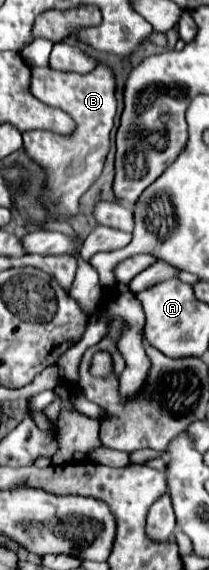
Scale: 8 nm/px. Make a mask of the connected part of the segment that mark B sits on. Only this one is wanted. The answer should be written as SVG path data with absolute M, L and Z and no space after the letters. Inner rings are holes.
M30 65L30 93L40 93L40 101L66 111L76 121L72 137L56 135L52 131L24 131L26 155L46 171L46 191L40 201L56 219L70 221L78 213L80 197L100 177L104 159L108 155L108 137L116 115L116 79L110 65L98 65L94 71L82 75L72 71L52 71L52 67ZM68 169L68 175L64 175Z

